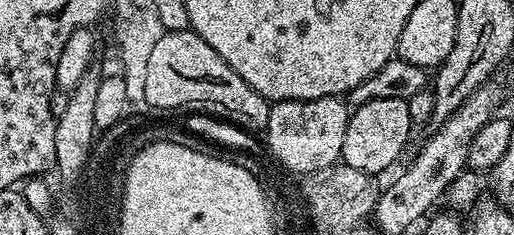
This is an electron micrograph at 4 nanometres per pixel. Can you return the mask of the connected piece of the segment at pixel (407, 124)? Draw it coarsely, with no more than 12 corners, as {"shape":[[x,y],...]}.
{"shape":[[407,100],[353,108],[341,160],[380,174],[414,127]]}

